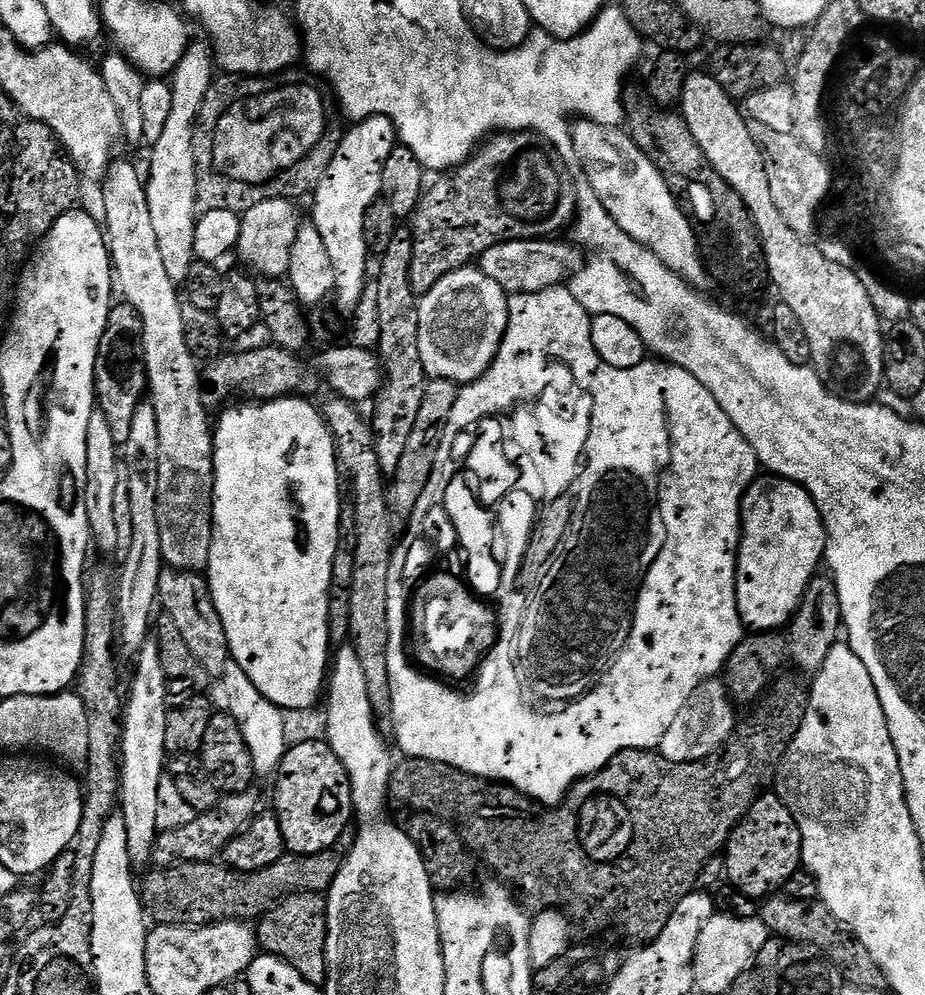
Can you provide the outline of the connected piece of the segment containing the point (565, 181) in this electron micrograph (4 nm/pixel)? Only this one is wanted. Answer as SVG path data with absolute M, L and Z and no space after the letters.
M497 132L485 139L483 143L477 147L475 153L468 157L464 163L458 167L451 169L439 178L431 181L430 187L420 198L420 205L416 207L415 212L410 217L410 231L412 234L412 245L414 246L414 254L412 255L412 265L410 266L410 275L412 276L412 289L415 290L417 297L422 297L430 291L434 285L446 278L446 274L450 274L454 270L471 265L473 261L479 258L486 250L490 250L490 246L498 246L504 240L538 240L541 238L552 238L564 227L571 225L576 219L576 193L577 185L572 185L572 176L564 169L565 161L559 152L544 139L543 136L536 132Z

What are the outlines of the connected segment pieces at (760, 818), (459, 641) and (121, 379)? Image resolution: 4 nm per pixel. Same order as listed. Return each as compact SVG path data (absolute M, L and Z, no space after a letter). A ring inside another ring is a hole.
M761 794L729 836L722 859L731 887L747 896L764 898L775 893L779 884L787 885L792 875L801 871L801 850L800 831L788 807L775 794Z
M448 572L432 574L415 588L410 596L410 652L415 663L429 673L449 676L444 677L449 681L471 677L496 644L498 616L460 576Z
M127 302L113 307L98 346L96 359L96 402L98 411L106 414L106 423L114 430L117 445L123 446L130 435L130 422L148 387L148 371L144 369L144 343L142 342L142 322L138 310Z

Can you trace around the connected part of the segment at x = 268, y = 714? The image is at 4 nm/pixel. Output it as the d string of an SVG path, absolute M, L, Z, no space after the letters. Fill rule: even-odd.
M231 658L226 662L222 683L224 696L228 699L226 711L238 722L242 738L246 738L246 746L250 750L250 758L254 762L257 777L271 777L279 769L284 753L290 747L288 728L284 725L285 713L277 704L264 697L262 690L258 690L258 686L254 686L254 682L246 678L246 670L242 670L242 666L238 666Z

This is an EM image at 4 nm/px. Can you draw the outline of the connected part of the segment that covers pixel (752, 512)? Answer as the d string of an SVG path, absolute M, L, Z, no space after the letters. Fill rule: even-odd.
M775 474L757 475L740 499L736 605L745 629L772 634L791 621L806 586L817 575L816 567L821 567L827 540L822 514L801 484Z

